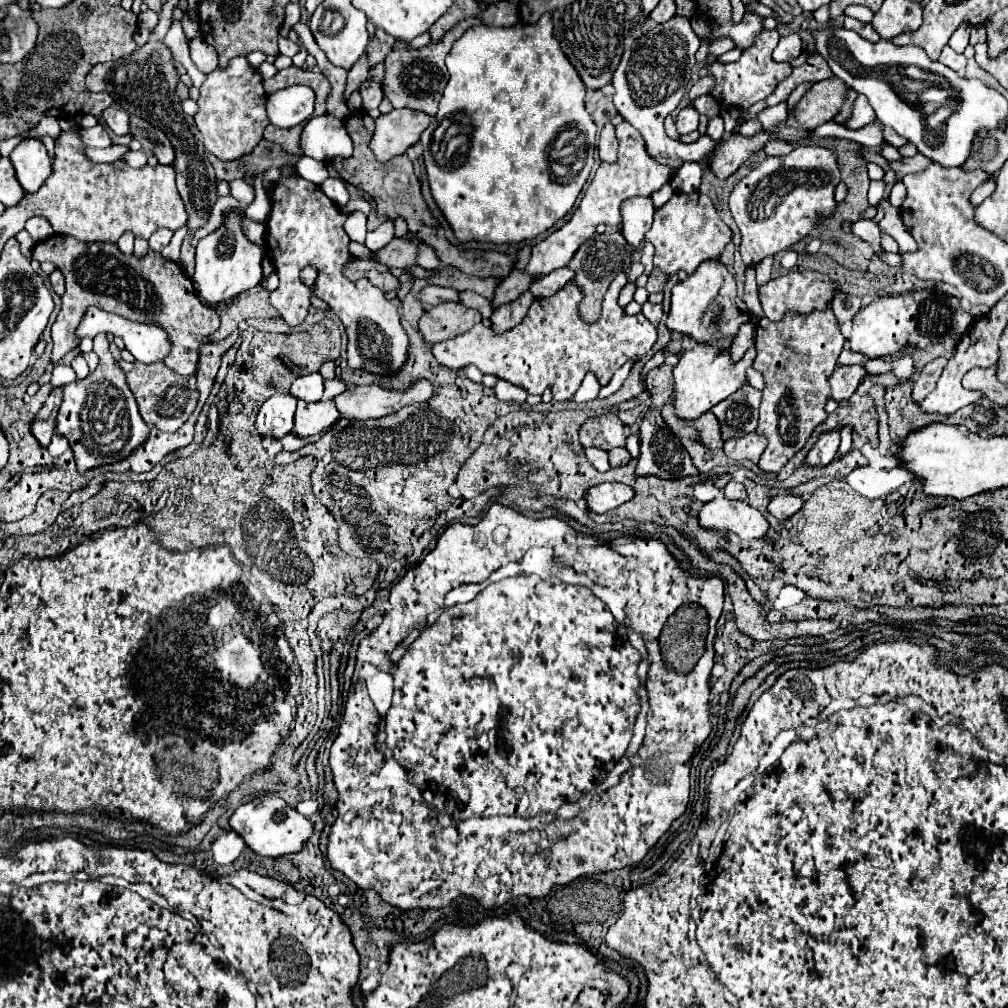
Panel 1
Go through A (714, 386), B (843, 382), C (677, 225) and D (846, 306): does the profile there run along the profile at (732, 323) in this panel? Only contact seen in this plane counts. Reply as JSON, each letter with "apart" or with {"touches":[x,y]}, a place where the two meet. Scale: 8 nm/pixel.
{"A":{"touches":[706,342]},"B":"apart","C":{"touches":[703,262]},"D":"apart"}

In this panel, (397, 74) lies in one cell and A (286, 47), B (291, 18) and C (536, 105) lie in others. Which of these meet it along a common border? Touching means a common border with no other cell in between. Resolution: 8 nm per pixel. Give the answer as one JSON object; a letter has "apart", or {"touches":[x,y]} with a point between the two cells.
{"A":"apart","B":"apart","C":{"touches":[447,68]}}

